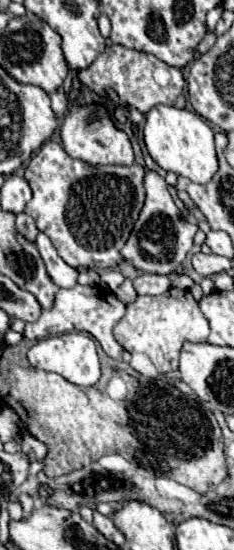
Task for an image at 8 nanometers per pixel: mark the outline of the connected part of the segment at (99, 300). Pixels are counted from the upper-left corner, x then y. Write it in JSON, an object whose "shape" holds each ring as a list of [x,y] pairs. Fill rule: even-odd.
{"shape":[[[75,285],[71,289],[59,289],[53,309],[43,311],[41,317],[35,323],[25,325],[25,337],[33,341],[33,339],[45,339],[45,337],[51,337],[51,335],[71,333],[71,331],[85,331],[99,341],[99,345],[103,347],[103,351],[109,357],[119,359],[121,353],[123,353],[123,347],[115,341],[113,327],[117,325],[117,321],[123,315],[125,315],[125,305],[109,289],[99,287],[99,285],[95,285],[95,287]]]}

